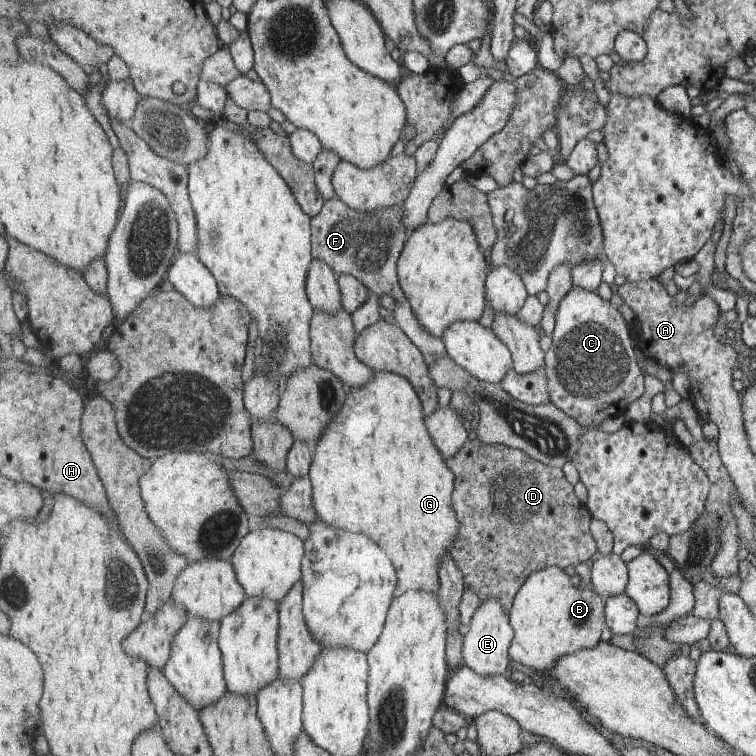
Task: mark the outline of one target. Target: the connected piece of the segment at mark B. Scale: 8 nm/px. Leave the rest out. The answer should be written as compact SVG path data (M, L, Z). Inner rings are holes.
M549 565L534 572L522 584L509 612L515 632L511 658L535 670L552 670L563 655L595 648L607 626L606 603L594 587L575 586L563 567Z

